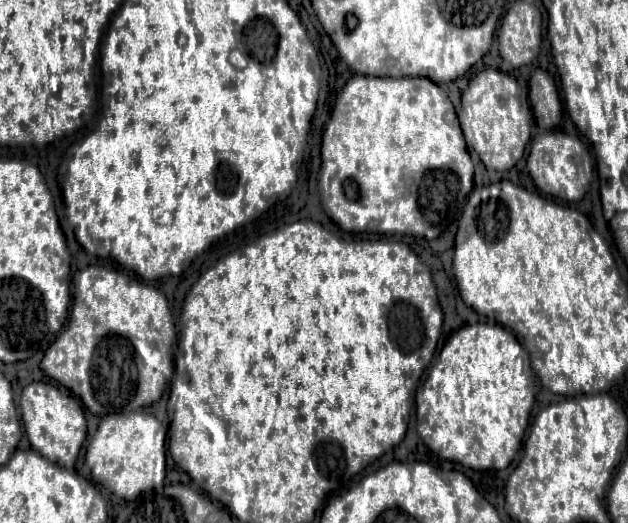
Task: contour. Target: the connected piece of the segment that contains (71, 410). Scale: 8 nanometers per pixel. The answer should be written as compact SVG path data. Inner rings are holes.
M32 382L22 390L20 410L24 430L36 452L40 452L50 462L72 470L76 456L86 440L86 418L80 402L66 390L50 382Z

